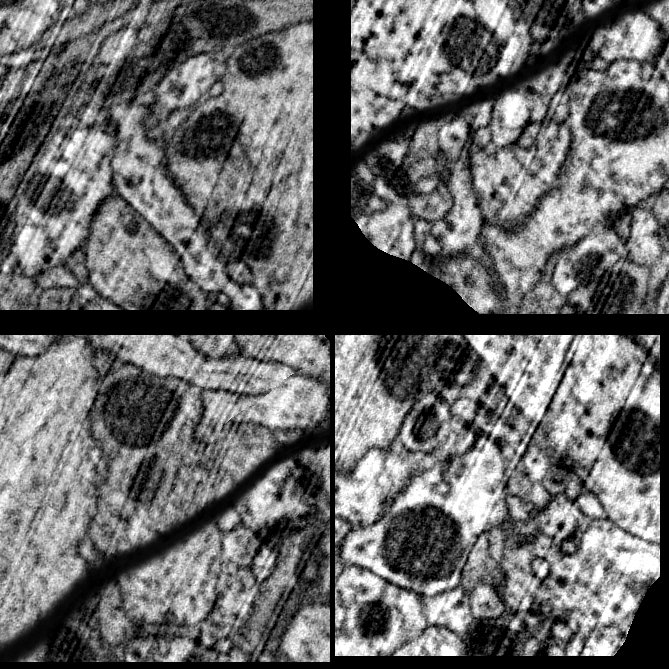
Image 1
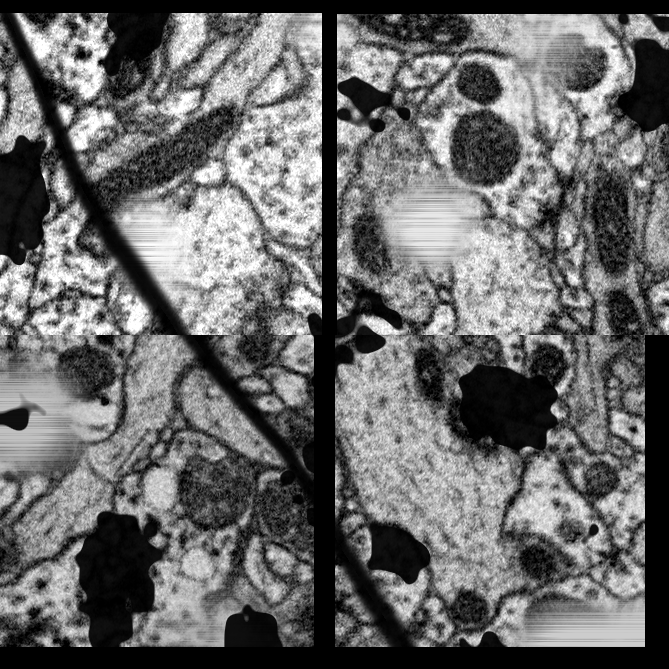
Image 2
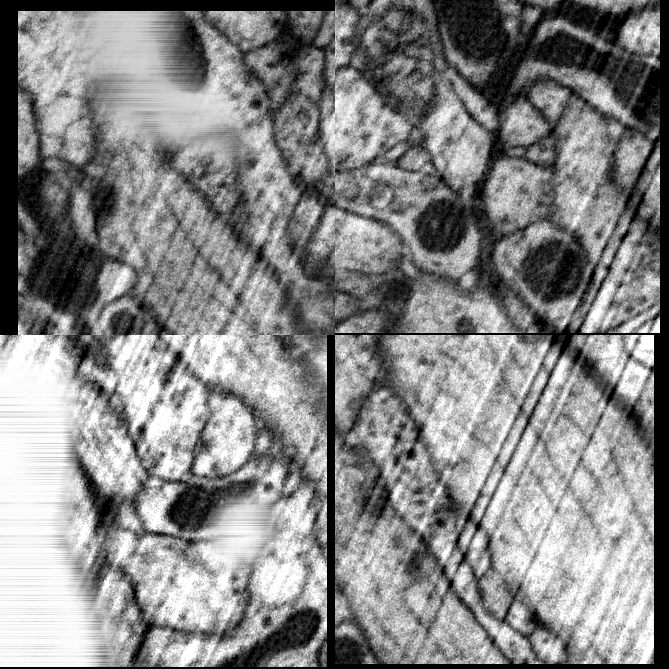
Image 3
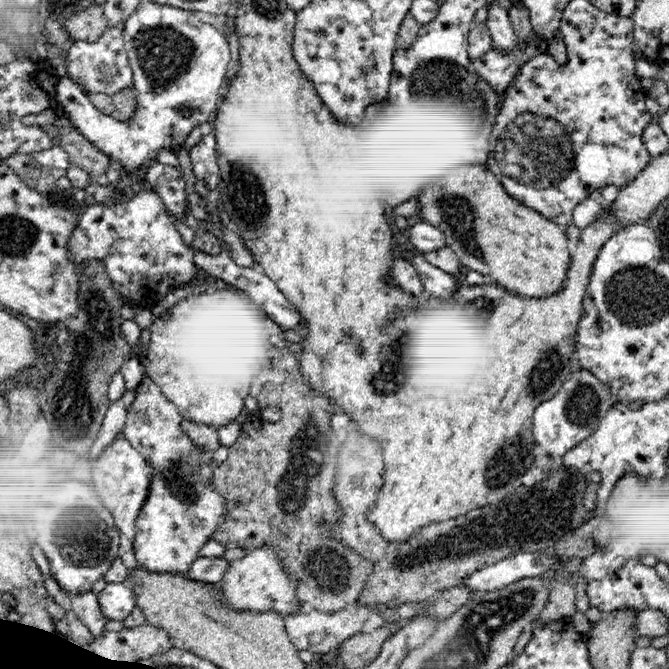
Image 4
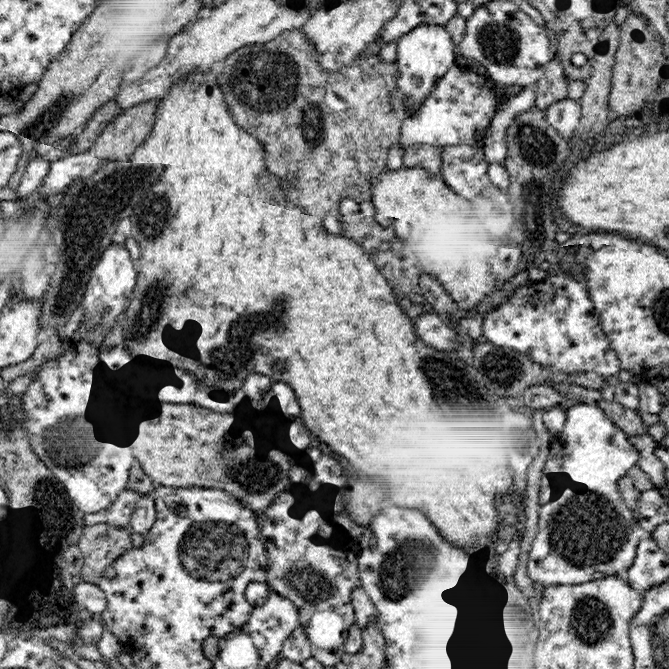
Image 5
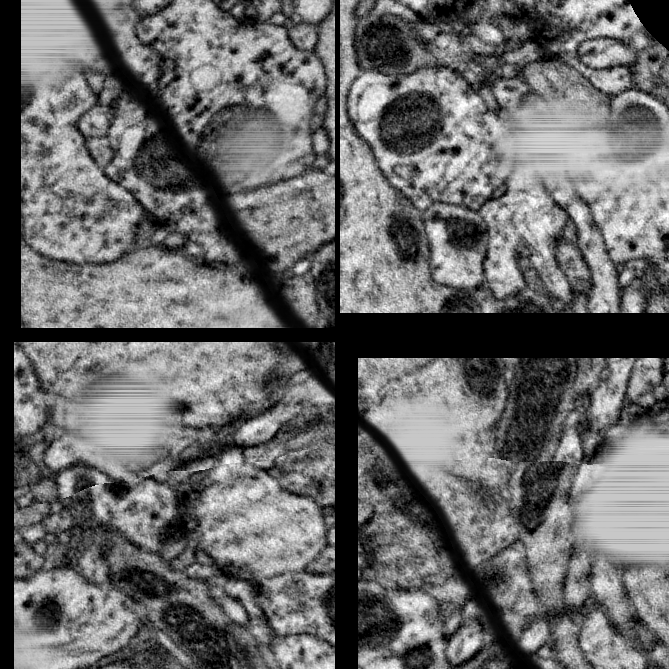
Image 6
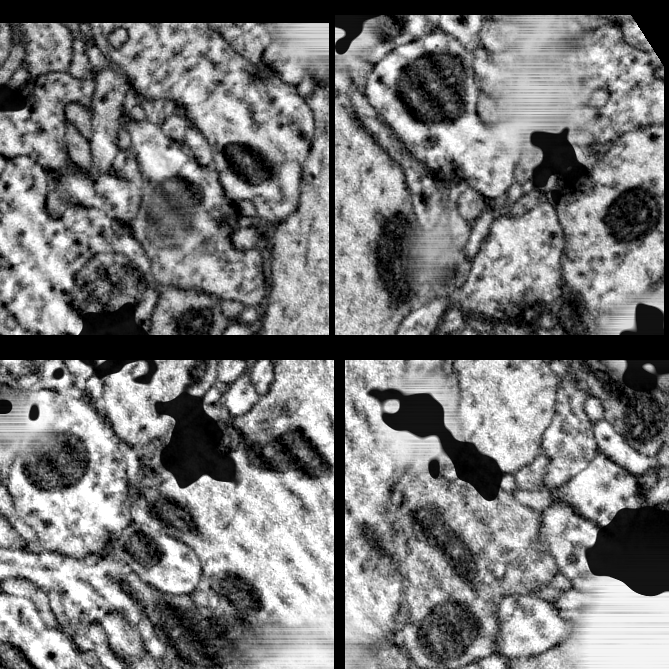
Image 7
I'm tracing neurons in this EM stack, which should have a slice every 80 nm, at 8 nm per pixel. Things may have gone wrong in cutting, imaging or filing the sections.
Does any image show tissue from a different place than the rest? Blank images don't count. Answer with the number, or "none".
3

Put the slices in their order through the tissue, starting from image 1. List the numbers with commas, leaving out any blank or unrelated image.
1, 5, 7, 4, 6, 2

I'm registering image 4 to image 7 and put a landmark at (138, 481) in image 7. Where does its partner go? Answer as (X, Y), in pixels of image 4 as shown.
(565, 339)

